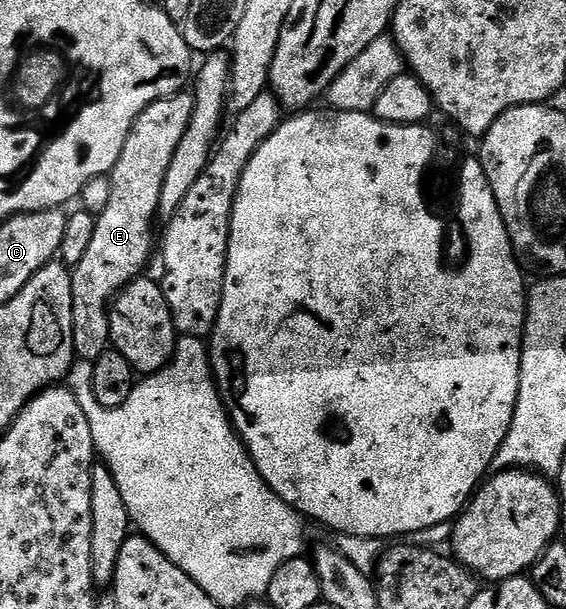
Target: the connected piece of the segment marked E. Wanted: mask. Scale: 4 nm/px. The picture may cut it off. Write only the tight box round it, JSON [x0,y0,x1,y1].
[71,91,195,363]

